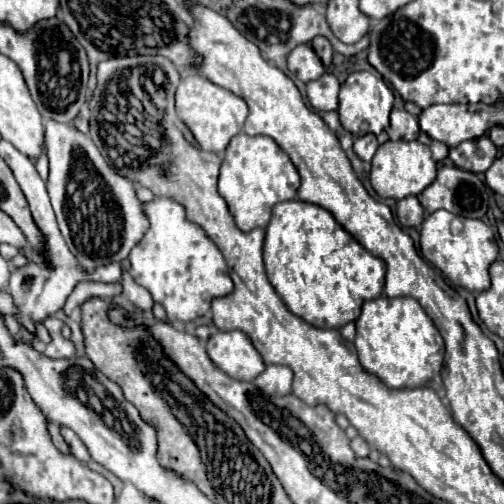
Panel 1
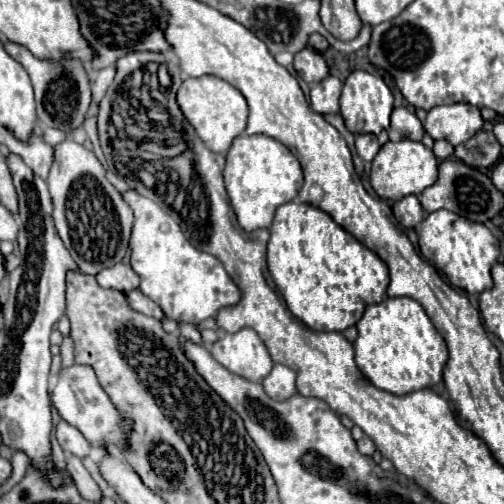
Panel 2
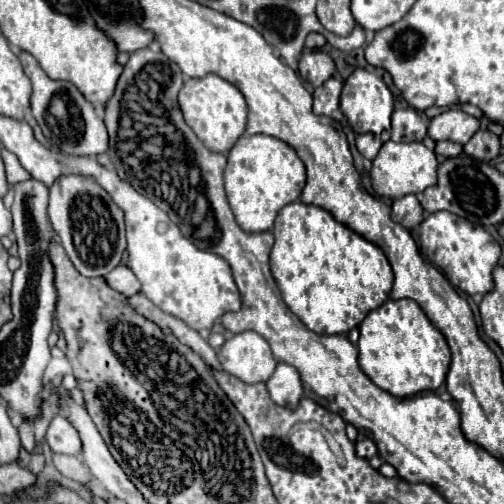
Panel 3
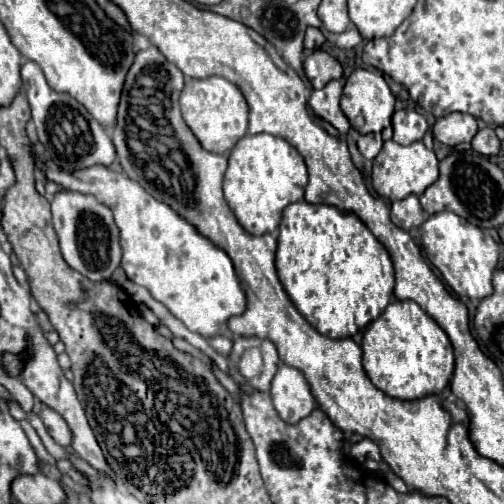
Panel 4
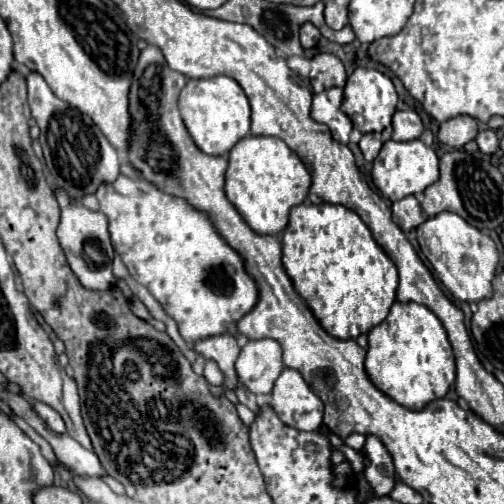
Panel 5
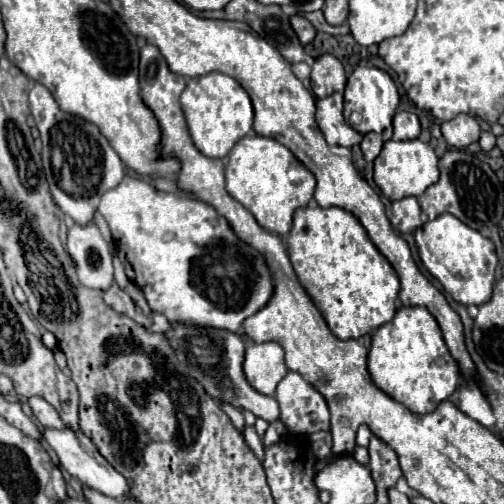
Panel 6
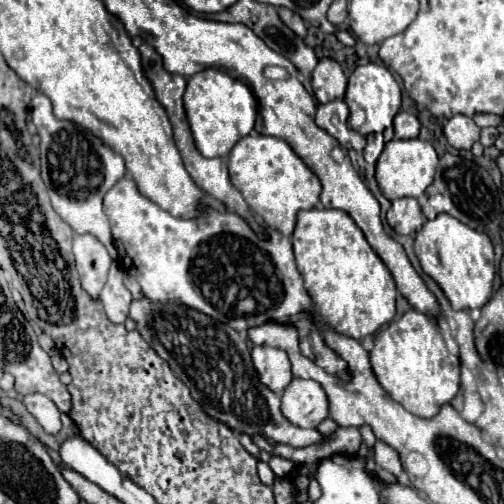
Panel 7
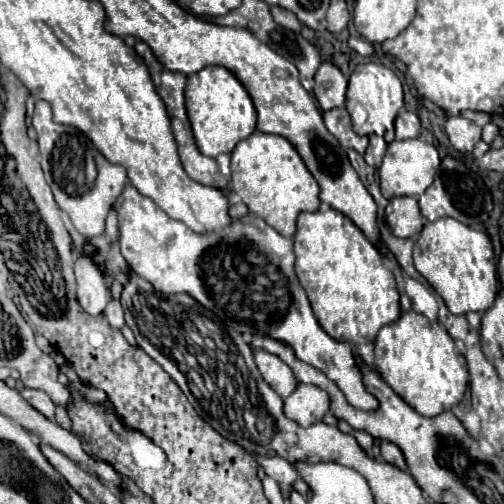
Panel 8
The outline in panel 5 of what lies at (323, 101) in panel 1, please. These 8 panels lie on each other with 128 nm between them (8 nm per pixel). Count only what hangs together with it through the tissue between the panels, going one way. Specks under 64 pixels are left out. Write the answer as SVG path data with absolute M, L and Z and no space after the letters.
M330 88L320 94L314 94L312 100L312 118L320 124L326 124L332 132L332 138L348 144L348 136L352 132L350 118L340 110L342 104L342 90Z

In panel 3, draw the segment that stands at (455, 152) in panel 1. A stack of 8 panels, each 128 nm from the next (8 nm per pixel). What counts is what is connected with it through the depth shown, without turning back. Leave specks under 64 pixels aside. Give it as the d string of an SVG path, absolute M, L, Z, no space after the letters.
M478 130L466 144L464 152L476 160L490 162L500 152L500 138L488 130Z

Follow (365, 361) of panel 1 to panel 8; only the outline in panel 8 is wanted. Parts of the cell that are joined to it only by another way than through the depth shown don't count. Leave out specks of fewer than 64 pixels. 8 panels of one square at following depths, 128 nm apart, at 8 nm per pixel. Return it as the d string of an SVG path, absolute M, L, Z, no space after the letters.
M414 310L380 328L374 344L374 364L386 384L422 416L438 416L450 410L468 388L466 358L458 354L450 334L436 320L428 320Z

